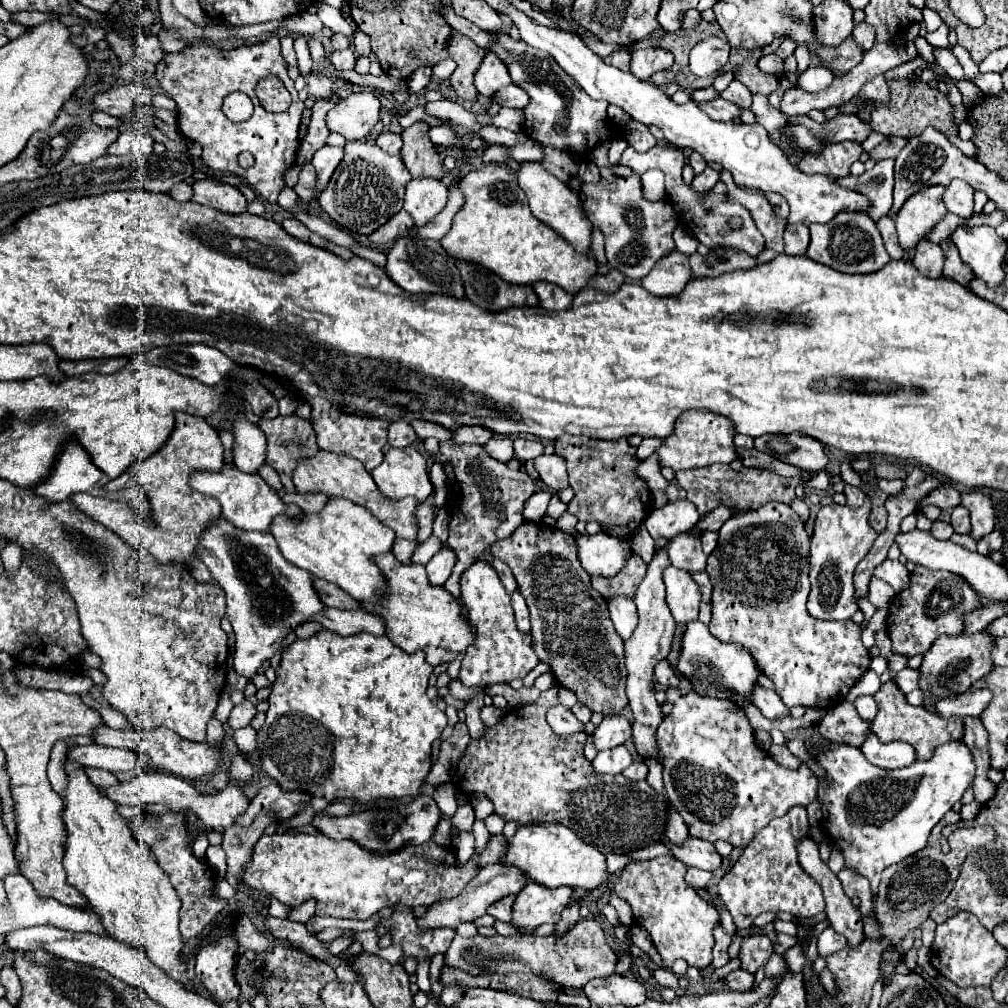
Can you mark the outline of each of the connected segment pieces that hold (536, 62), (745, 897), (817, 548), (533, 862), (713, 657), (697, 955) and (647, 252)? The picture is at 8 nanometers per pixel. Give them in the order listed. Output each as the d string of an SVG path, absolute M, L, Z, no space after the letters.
M505 30L493 34L495 40L487 48L487 52L495 54L509 70L511 82L523 88L529 94L529 104L523 108L527 136L535 142L543 142L545 146L553 146L565 152L589 154L589 148L597 144L597 126L611 126L607 120L607 102L593 100L575 86L575 80L565 74L559 64L543 50L531 48L523 40L513 40Z
M803 806L791 808L785 816L773 818L755 838L747 844L739 860L719 882L719 896L733 916L737 928L749 928L749 924L761 912L789 912L793 916L811 918L823 912L823 892L797 862L797 842L807 836L809 822Z
M845 484L845 506L823 506L815 518L815 532L811 536L809 550L809 580L811 592L807 598L807 612L819 620L847 620L857 612L853 600L853 572L855 566L871 550L877 532L869 526L867 516L871 512L871 500L855 486Z
M527 824L527 826L519 826L515 836L511 838L503 836L503 838L507 842L507 852L501 864L519 868L531 882L537 882L541 886L547 888L569 886L569 888L593 890L609 878L609 874L605 872L605 854L581 842L581 838L577 838L577 834L565 826Z
M699 620L687 622L675 670L691 684L691 690L699 696L733 700L733 694L739 694L745 702L751 702L751 692L759 676L759 668L755 668L755 660L747 648L735 642L721 642L713 638L707 630L707 624Z
M659 856L659 858L647 860L647 862L631 862L623 868L619 878L615 880L613 890L631 906L633 920L637 922L637 926L641 926L649 932L651 942L663 960L663 968L671 968L671 964L677 958L683 958L689 966L703 970L711 964L713 928L719 924L719 912L685 882L685 872L687 872L685 866L671 856Z
M637 174L617 176L613 182L601 178L599 184L583 182L579 188L583 210L591 224L599 226L605 236L605 256L613 270L623 272L631 280L645 278L655 262L667 256L673 248L673 230L677 226L677 214L667 200L651 202L643 196L641 178Z

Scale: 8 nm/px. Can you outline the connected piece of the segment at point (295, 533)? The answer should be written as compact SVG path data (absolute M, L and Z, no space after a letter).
M329 496L319 514L301 514L299 518L281 514L273 518L269 532L289 562L311 572L317 578L337 584L355 600L375 600L373 594L385 590L383 574L379 574L373 556L389 552L395 536L393 530L373 518L367 508L351 504L351 500L341 496Z

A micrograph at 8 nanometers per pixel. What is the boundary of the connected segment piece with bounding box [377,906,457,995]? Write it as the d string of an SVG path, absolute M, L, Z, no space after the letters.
M397 906L395 912L387 920L381 920L377 932L379 932L379 936L385 932L391 932L393 944L399 944L403 948L405 956L417 958L416 983L421 991L429 995L431 956L437 952L445 952L457 932L455 930L441 930L441 928L421 930L417 926L417 920L411 914L409 906L407 908Z

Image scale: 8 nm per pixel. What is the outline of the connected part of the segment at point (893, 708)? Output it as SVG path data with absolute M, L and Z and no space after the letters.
M893 680L881 684L879 692L875 692L875 702L879 704L879 714L873 720L871 730L877 734L877 738L881 742L907 742L915 748L917 760L929 760L935 752L937 746L947 744L947 742L955 742L963 738L963 722L959 718L951 718L951 720L943 720L939 718L935 712L925 710L923 706L909 706L903 692L897 690L897 686L893 684Z

